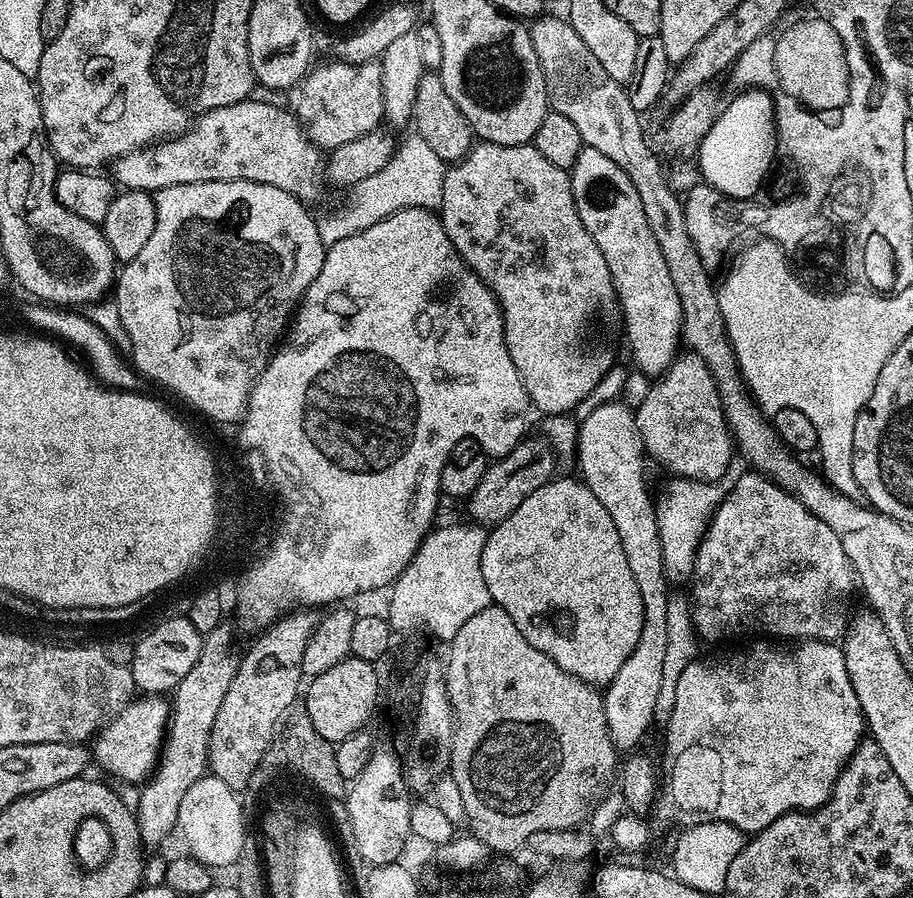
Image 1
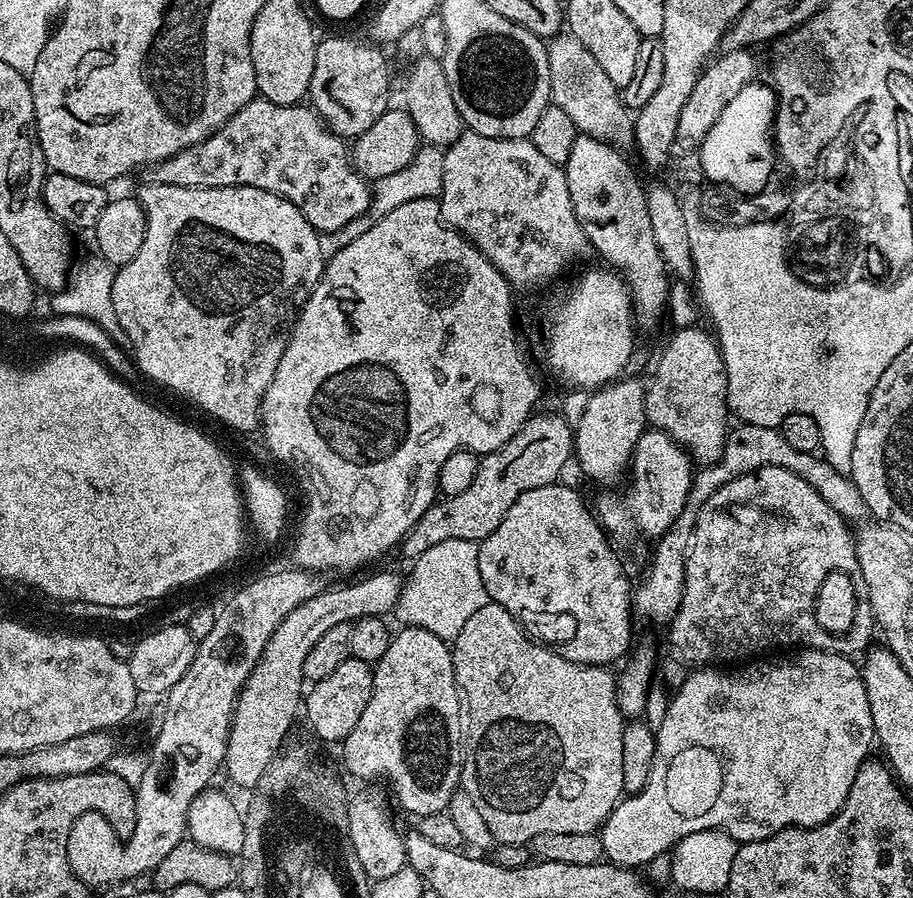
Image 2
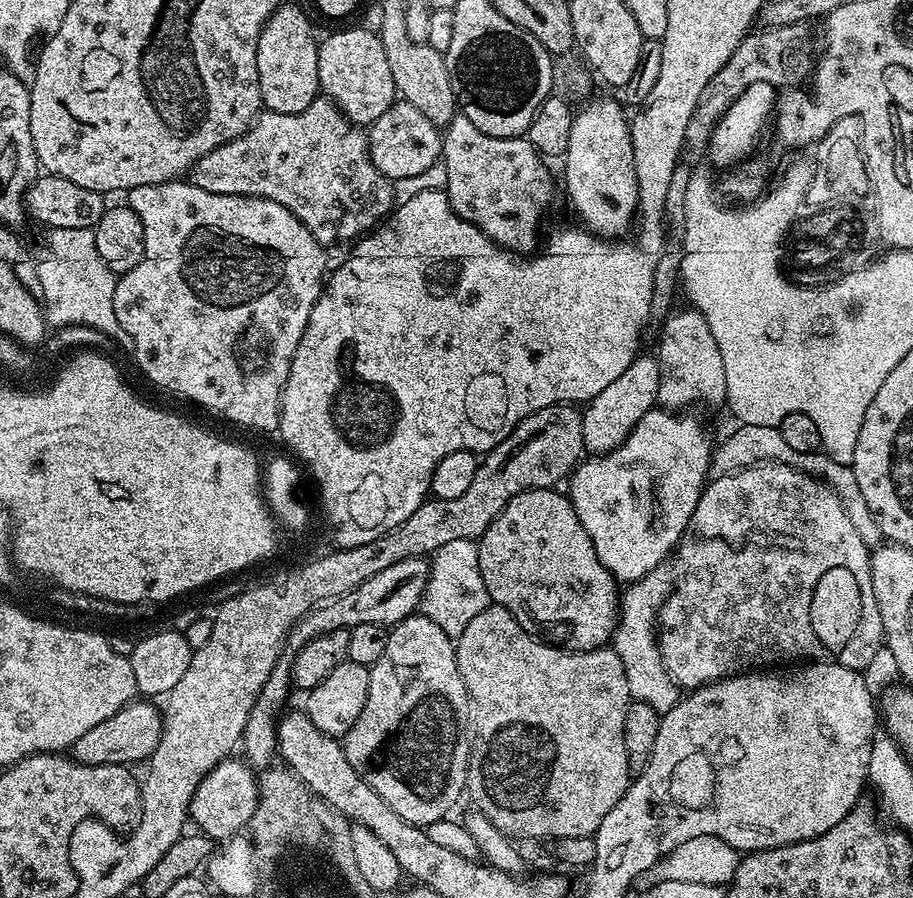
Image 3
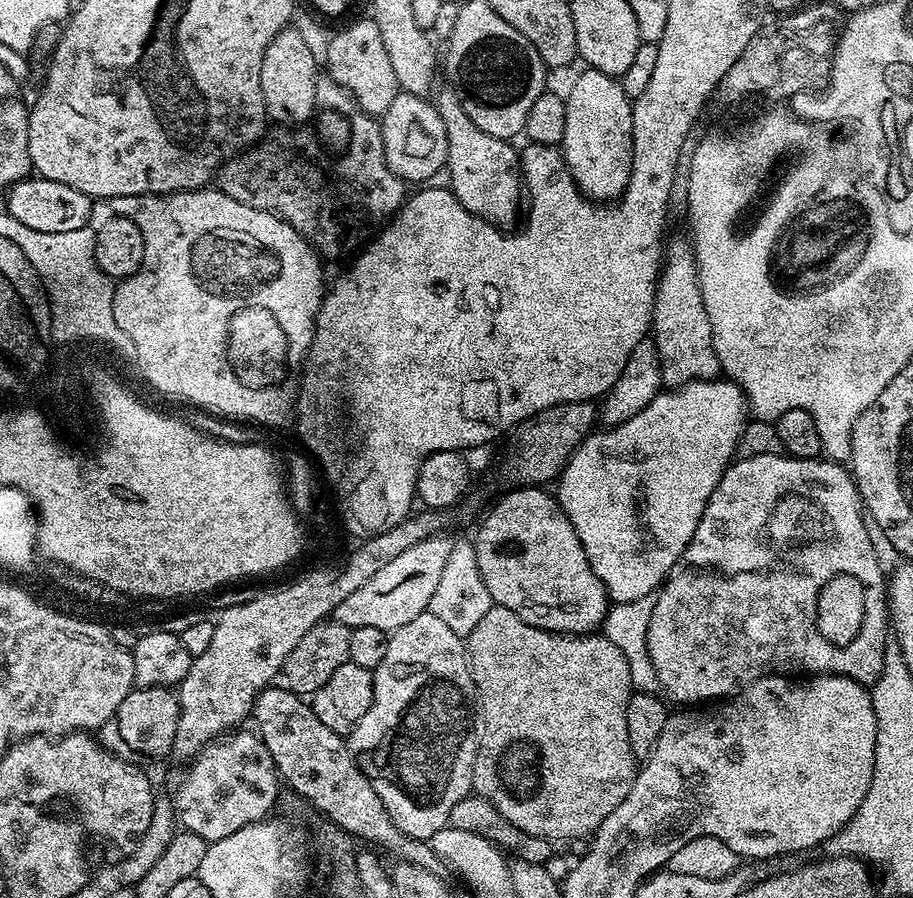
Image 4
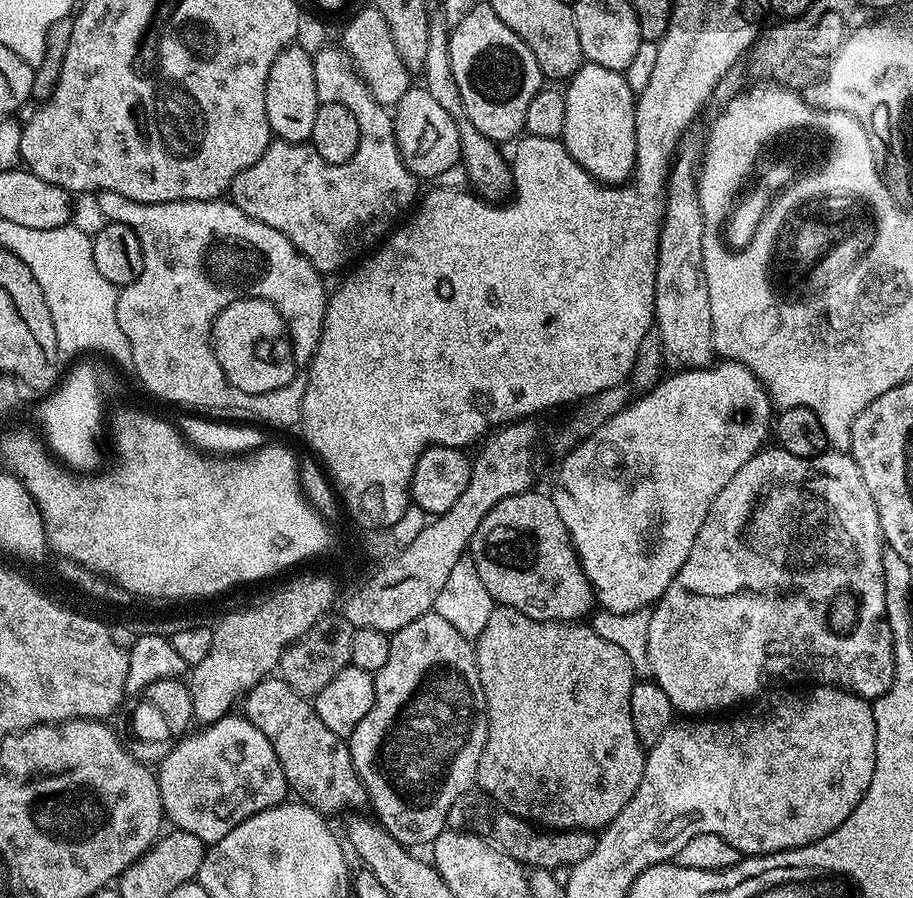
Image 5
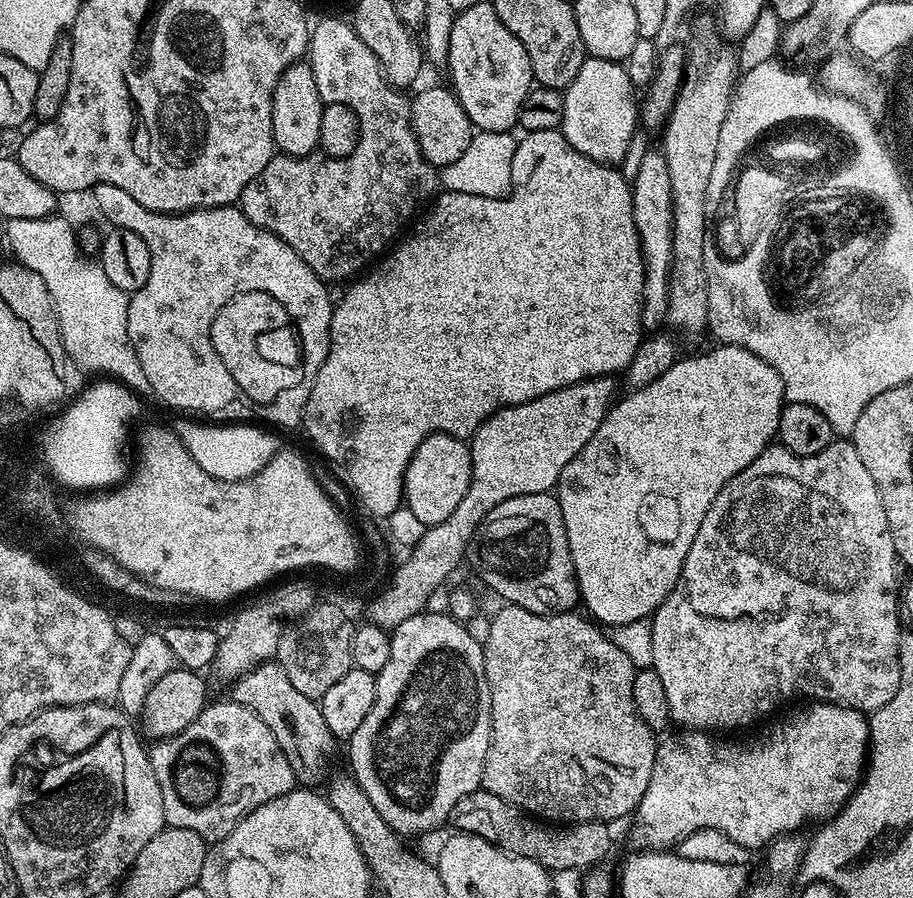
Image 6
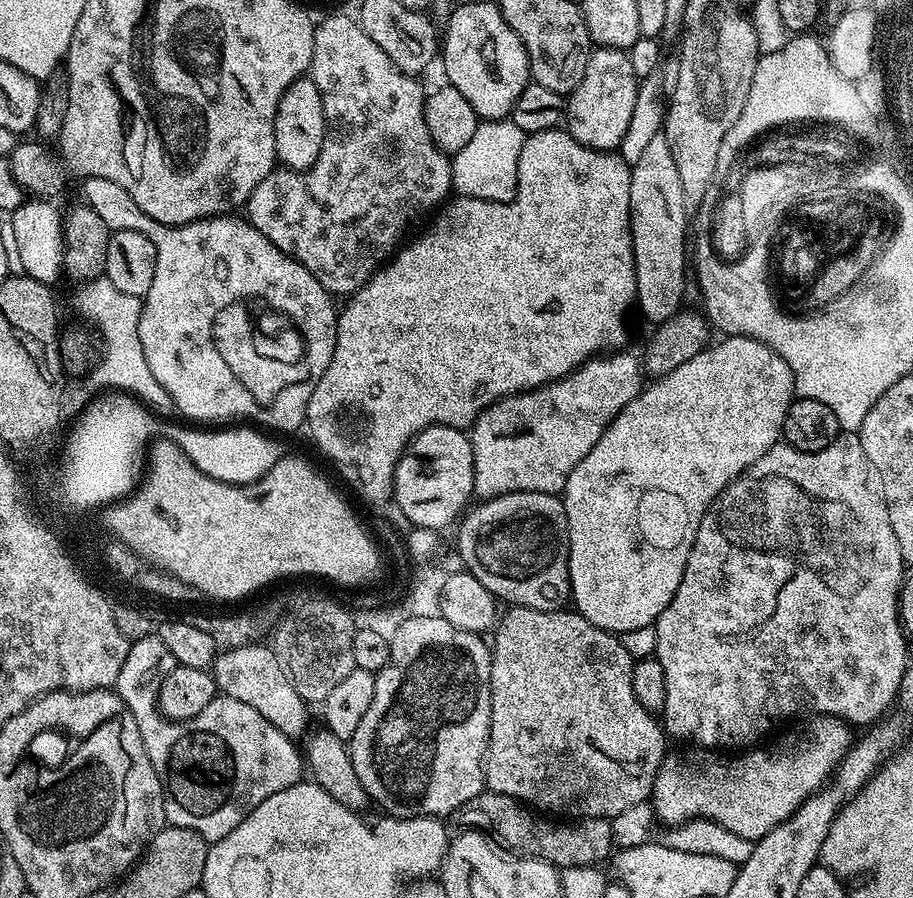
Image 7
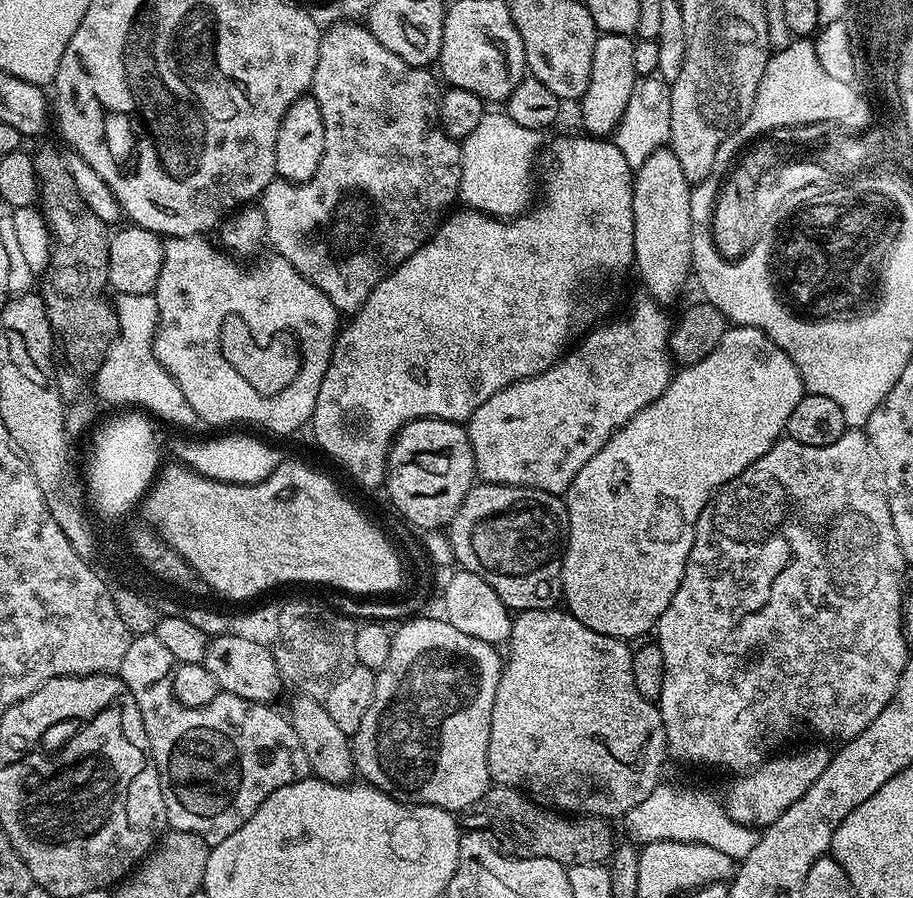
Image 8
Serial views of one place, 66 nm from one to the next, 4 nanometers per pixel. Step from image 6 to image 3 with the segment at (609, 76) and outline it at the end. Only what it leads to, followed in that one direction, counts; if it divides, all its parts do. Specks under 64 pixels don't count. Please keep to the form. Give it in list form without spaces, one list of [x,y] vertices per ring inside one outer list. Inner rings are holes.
[[[589,99],[584,109],[577,111],[572,118],[572,125],[570,126],[570,146],[566,150],[566,154],[562,157],[562,164],[564,164],[564,188],[568,191],[568,196],[572,199],[572,208],[581,216],[583,227],[587,228],[589,232],[594,232],[598,236],[605,238],[624,238],[633,231],[634,221],[638,216],[638,209],[640,203],[638,202],[638,178],[636,177],[636,167],[634,166],[634,146],[632,145],[632,129],[630,127],[629,117],[624,117],[625,109],[622,107],[621,101],[616,100],[592,100]]]

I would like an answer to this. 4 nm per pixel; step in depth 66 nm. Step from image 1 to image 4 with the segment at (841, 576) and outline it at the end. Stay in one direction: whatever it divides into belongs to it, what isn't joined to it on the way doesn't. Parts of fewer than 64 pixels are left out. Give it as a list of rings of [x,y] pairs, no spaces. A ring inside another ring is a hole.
[[[762,453],[760,456],[745,455],[729,464],[714,494],[710,494],[710,502],[706,502],[706,510],[698,522],[698,530],[694,530],[694,538],[690,538],[686,550],[680,556],[680,561],[674,565],[654,600],[648,636],[649,661],[657,671],[661,689],[664,692],[668,691],[667,699],[677,700],[680,706],[700,706],[705,702],[719,702],[763,676],[789,674],[845,676],[865,686],[875,684],[882,674],[884,647],[890,638],[890,617],[886,599],[886,573],[878,566],[876,556],[871,553],[865,521],[866,512],[862,507],[860,491],[852,481],[851,471],[843,463],[827,458],[799,460],[796,456],[787,454]],[[839,576],[849,576],[860,584],[841,586],[840,628],[828,632],[828,612],[824,609],[823,600],[824,596],[832,592],[828,583],[838,579]]]

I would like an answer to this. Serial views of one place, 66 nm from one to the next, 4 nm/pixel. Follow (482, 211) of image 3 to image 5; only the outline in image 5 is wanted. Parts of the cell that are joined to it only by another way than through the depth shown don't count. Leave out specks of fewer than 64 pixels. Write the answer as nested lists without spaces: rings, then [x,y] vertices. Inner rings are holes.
[[[433,11],[428,17],[428,25],[430,26],[430,39],[426,46],[426,58],[422,69],[423,87],[427,88],[430,94],[434,94],[434,98],[457,121],[456,125],[460,135],[460,158],[464,173],[468,176],[468,184],[489,202],[503,201],[513,191],[512,170],[509,161],[506,159],[505,153],[503,156],[496,149],[499,148],[497,141],[486,138],[486,134],[482,134],[465,118],[462,94],[458,90],[458,82],[454,82],[454,70],[450,66],[450,50],[448,49],[450,29],[448,23],[444,21],[443,11]]]

